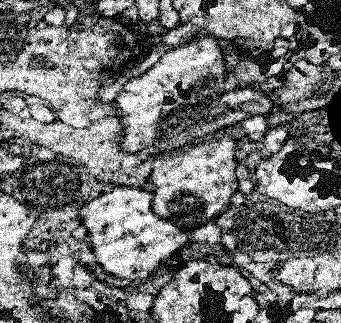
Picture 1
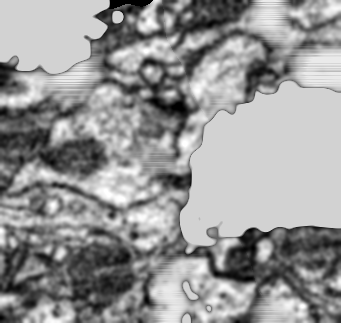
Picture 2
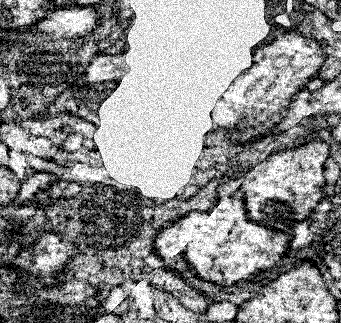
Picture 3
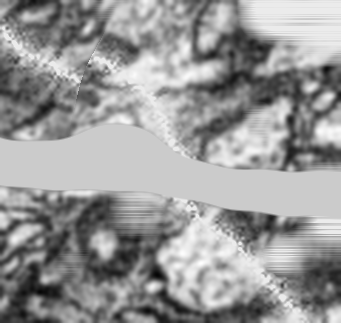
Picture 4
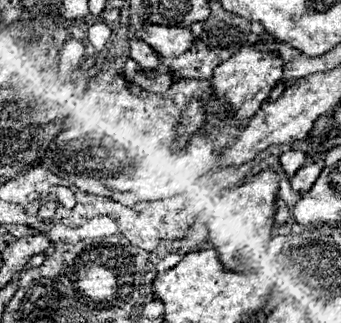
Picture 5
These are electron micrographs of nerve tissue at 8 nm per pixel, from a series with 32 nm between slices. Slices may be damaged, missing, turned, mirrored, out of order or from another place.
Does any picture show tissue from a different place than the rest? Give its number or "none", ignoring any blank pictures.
none

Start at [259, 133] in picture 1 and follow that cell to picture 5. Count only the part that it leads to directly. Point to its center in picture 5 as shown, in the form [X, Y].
[291, 161]

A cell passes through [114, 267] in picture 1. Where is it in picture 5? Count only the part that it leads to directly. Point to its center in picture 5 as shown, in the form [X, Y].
[203, 302]

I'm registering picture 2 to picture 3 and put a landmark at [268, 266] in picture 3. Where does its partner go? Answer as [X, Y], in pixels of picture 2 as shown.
[247, 313]

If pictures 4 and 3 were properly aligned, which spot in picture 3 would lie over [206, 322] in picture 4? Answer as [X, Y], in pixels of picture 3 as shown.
[225, 291]

